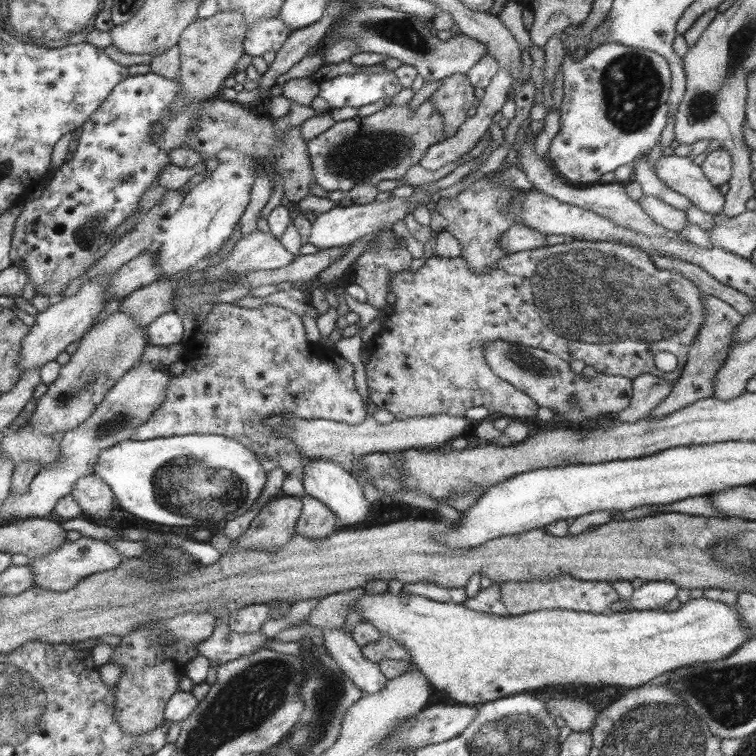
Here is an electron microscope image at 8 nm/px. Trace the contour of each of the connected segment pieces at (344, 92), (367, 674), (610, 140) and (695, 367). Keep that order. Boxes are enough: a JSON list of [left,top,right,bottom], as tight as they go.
[[319,72,403,110],[319,628,387,694],[546,43,673,186],[646,296,743,420]]

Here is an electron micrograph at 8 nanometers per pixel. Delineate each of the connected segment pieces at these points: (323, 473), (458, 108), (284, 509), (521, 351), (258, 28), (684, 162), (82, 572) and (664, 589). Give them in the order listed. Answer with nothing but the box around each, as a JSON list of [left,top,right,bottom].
[[296,458,370,528],[431,75,476,138],[210,495,303,553],[483,340,634,426],[246,15,293,56],[653,153,725,215],[30,536,124,592],[628,581,679,611]]

